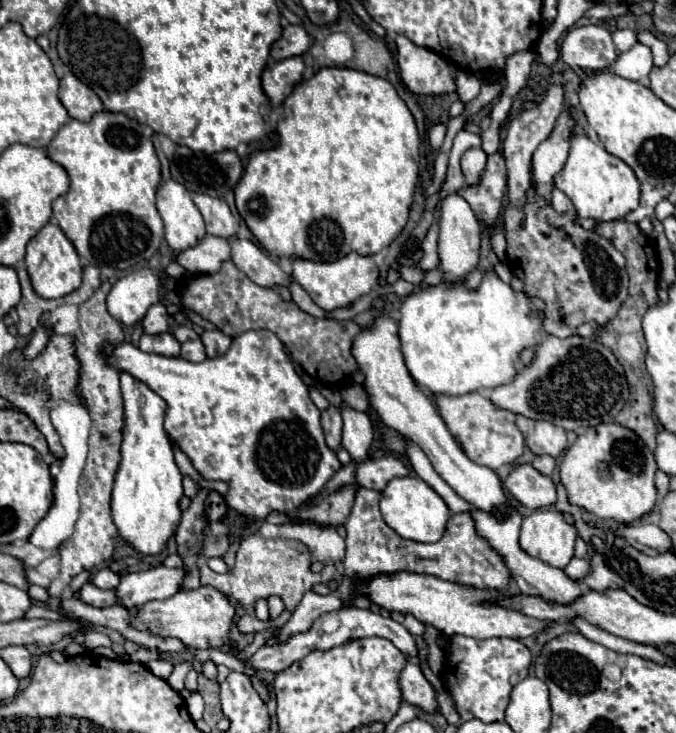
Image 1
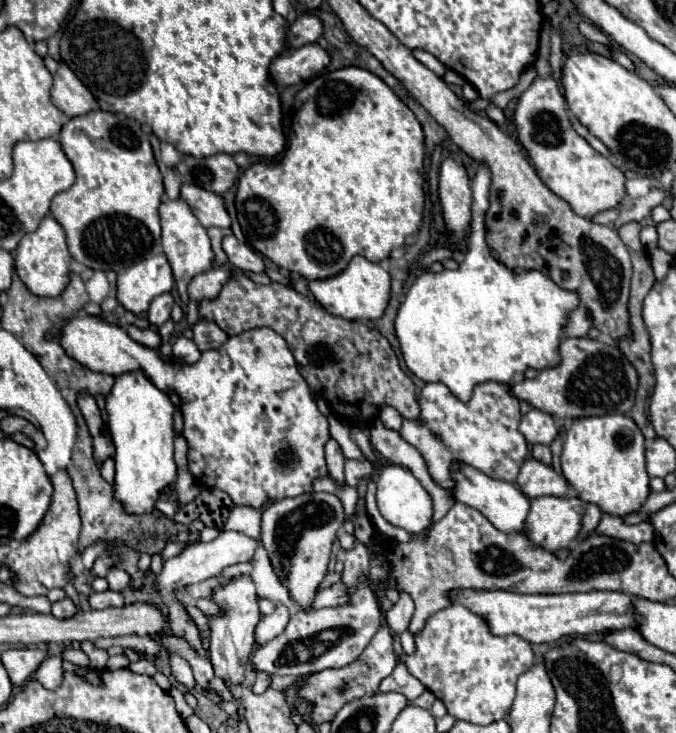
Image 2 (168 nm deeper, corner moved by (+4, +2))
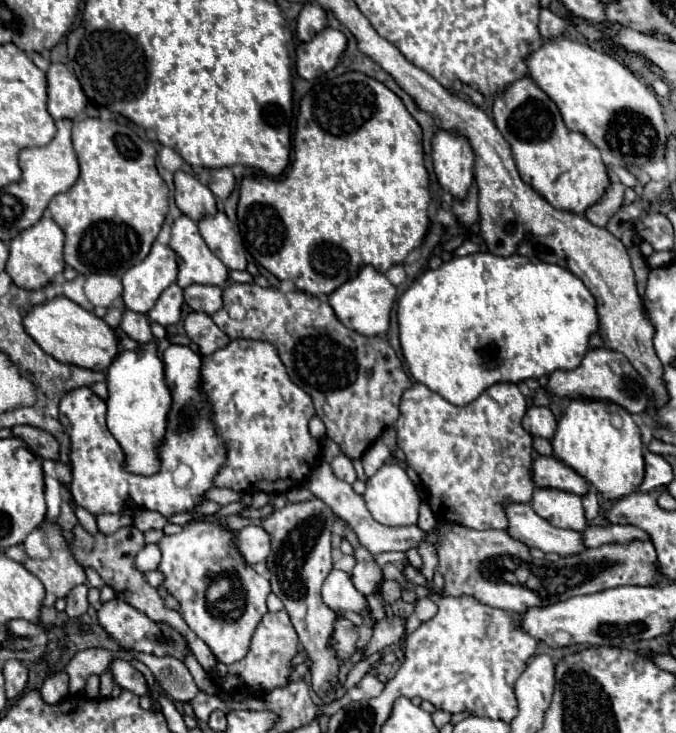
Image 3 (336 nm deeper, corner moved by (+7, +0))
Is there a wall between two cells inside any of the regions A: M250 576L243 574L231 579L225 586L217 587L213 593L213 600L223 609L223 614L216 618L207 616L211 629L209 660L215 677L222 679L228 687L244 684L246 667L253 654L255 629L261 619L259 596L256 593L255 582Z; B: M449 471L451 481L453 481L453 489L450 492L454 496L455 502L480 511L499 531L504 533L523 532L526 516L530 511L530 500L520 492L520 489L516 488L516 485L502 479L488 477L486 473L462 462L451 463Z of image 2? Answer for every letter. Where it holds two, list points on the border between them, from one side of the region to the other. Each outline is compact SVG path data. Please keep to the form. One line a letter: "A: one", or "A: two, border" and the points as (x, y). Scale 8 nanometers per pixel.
A: one
B: one

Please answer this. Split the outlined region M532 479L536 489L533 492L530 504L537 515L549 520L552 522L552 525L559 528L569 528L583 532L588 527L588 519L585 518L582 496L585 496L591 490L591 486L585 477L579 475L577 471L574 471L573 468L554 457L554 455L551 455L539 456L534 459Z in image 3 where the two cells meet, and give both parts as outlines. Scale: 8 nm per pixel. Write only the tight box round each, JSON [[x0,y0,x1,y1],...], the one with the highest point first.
[[532,455,591,496],[531,486,588,532]]

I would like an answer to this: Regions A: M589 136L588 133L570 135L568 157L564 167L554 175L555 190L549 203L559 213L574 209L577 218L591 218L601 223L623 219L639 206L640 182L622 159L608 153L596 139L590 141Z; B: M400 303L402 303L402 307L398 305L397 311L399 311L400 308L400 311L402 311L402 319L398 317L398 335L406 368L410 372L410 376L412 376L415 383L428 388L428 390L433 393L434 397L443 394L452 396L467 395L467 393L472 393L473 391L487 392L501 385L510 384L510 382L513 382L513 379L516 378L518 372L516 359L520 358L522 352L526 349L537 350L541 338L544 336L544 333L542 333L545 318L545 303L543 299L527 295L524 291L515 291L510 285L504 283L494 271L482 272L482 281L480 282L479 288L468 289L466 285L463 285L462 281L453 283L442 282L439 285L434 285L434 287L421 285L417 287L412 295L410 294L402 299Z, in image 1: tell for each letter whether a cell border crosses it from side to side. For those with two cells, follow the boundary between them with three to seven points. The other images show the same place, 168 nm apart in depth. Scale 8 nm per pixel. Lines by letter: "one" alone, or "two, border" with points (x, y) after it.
A: two, border (555, 189), (557, 188), (571, 202), (574, 208)
B: one

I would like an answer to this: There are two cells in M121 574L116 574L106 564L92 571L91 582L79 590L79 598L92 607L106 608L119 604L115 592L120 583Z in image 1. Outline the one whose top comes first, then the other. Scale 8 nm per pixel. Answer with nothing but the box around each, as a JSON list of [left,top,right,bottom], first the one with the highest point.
[[91,564,121,590],[79,582,119,608]]

